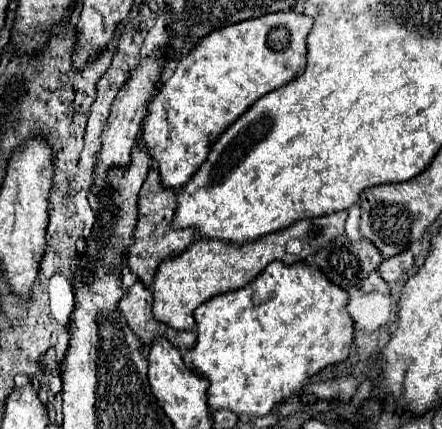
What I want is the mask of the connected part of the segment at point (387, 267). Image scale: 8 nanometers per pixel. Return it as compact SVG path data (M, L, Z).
M406 249L406 251L402 251L390 259L384 259L378 267L378 273L382 275L384 281L396 283L412 267L412 263L414 263L414 255L410 249Z

